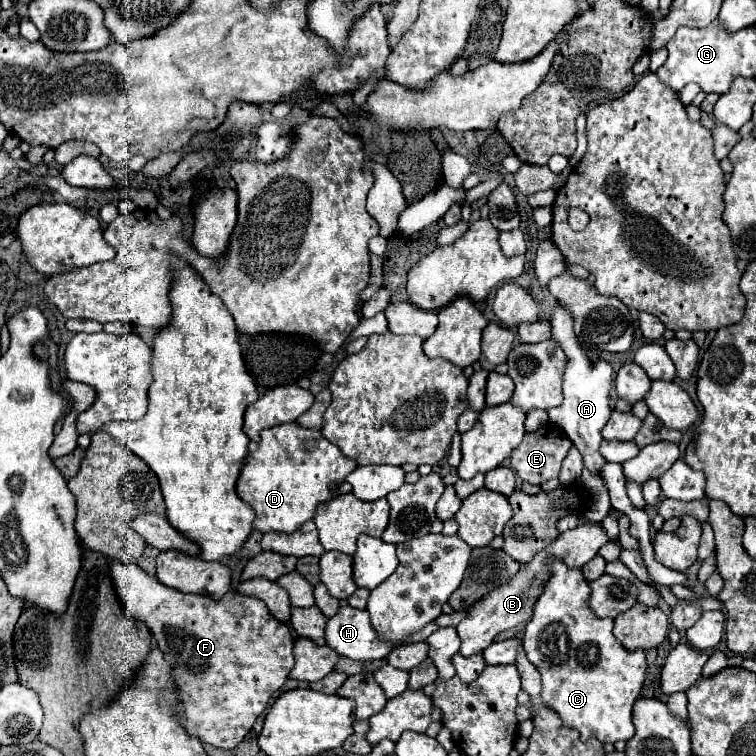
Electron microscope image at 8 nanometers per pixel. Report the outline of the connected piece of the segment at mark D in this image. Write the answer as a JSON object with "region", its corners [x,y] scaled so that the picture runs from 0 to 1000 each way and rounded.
{"region":[[[393,558],[345,569],[345,585],[337,598],[329,598],[313,635],[313,653],[335,669],[340,685],[337,698],[345,704],[380,704],[414,685],[417,669],[464,651],[456,635],[472,619],[472,611],[456,603],[438,587],[425,569],[401,566]]]}

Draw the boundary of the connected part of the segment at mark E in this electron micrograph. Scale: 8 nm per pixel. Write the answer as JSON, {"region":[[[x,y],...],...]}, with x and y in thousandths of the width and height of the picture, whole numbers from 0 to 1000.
{"region":[[[716,563],[708,571],[697,571],[692,585],[679,595],[676,616],[689,635],[702,638],[702,640],[718,640],[721,635],[737,632],[742,611],[750,603],[753,590],[755,590],[755,585],[742,569],[737,569],[734,563]]]}

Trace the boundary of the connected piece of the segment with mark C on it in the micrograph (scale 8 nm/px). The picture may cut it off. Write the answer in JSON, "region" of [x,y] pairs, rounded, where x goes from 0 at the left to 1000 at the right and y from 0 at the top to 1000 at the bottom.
{"region":[[[726,741],[729,765],[708,796],[708,810],[694,831],[692,852],[700,876],[716,889],[718,929],[761,963],[771,981],[790,976],[798,984],[832,979],[840,971],[835,955],[837,929],[845,923],[856,873],[853,860],[829,860],[811,841],[811,820],[792,817],[779,804],[782,778],[769,754]]]}

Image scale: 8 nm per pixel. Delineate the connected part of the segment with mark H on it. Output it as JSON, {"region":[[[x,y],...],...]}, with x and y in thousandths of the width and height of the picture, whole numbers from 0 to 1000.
{"region":[[[454,802],[433,823],[433,852],[448,865],[464,873],[499,873],[509,870],[522,852],[507,847],[491,825],[485,807]]]}

